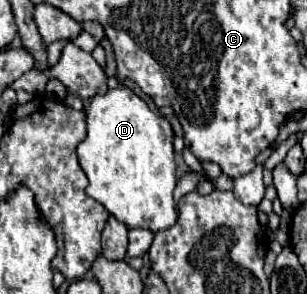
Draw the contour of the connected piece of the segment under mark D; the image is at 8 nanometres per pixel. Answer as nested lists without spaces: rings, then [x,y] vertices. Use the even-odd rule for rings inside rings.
[[[128,87],[94,95],[86,115],[88,135],[78,145],[80,167],[90,179],[86,195],[100,201],[126,227],[142,227],[152,233],[172,227],[178,213],[172,199],[176,161],[170,123]]]

